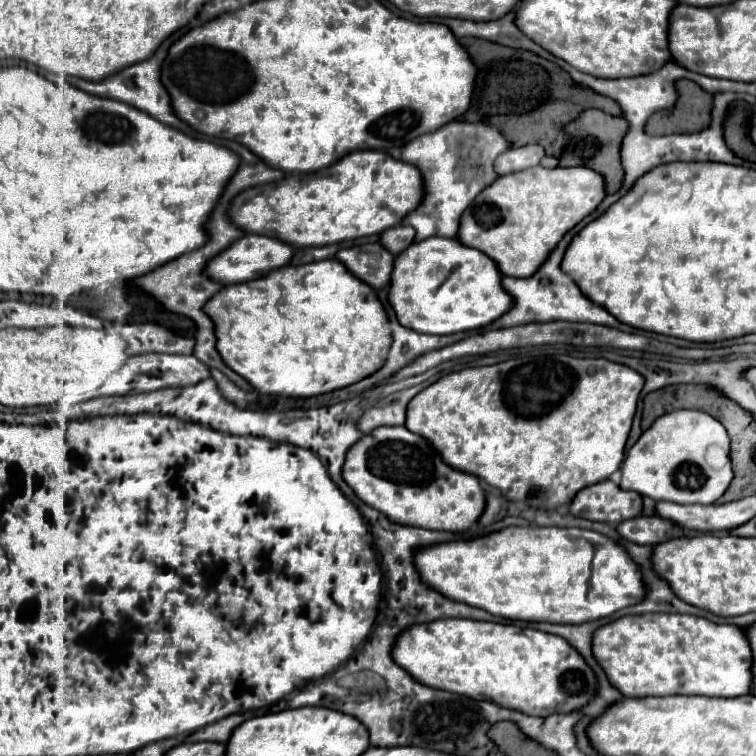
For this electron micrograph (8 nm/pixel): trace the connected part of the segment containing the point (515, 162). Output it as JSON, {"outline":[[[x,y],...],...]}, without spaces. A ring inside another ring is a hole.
{"outline":[[[539,144],[533,146],[521,146],[521,148],[509,148],[495,160],[495,172],[497,174],[511,174],[519,172],[531,166],[537,166],[543,158],[543,148]]]}

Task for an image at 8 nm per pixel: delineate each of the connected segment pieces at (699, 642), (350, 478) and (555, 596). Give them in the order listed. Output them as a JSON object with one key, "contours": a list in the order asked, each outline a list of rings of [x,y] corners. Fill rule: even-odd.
{"contours":[[[[691,614],[623,616],[595,630],[591,650],[597,664],[605,670],[611,686],[615,686],[623,696],[699,694],[735,698],[751,692],[751,648],[743,628],[739,626],[713,624],[707,618]]],[[[379,426],[355,442],[347,450],[343,480],[367,506],[375,506],[375,510],[405,526],[465,532],[485,508],[479,480],[447,466],[425,438],[409,432],[405,426]]],[[[509,526],[487,536],[473,540],[451,540],[441,544],[429,544],[415,550],[415,568],[435,592],[445,598],[483,608],[493,616],[525,622],[553,622],[575,624],[587,620],[599,620],[613,612],[631,606],[643,598],[641,572],[629,554],[611,538],[581,528],[557,528],[557,526]]]]}

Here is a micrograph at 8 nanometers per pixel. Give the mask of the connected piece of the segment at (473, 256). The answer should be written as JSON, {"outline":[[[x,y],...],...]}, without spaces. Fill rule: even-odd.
{"outline":[[[431,236],[423,242],[413,242],[395,258],[387,300],[403,326],[423,334],[455,334],[487,326],[511,308],[511,298],[507,298],[507,292],[499,286],[499,278],[499,268],[481,250],[461,244],[457,238]]]}

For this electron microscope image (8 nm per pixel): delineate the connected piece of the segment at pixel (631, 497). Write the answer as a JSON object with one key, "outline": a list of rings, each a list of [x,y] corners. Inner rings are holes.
{"outline":[[[613,480],[583,488],[569,506],[573,516],[619,524],[627,518],[635,518],[643,510],[643,500],[637,492],[621,490]]]}

